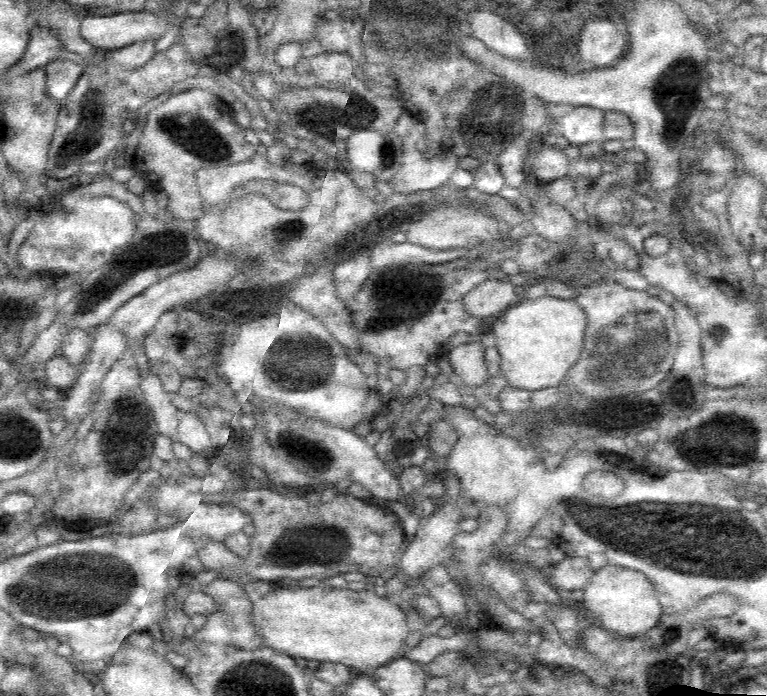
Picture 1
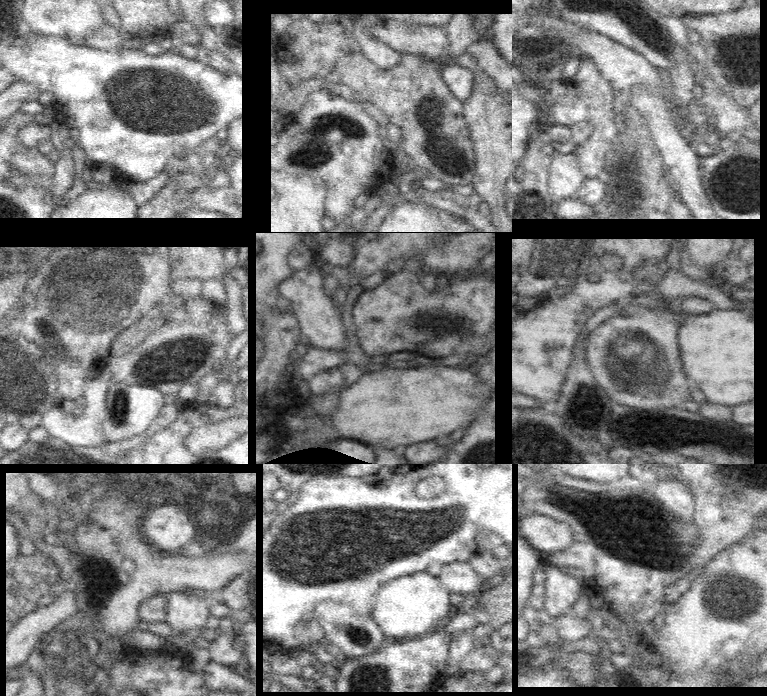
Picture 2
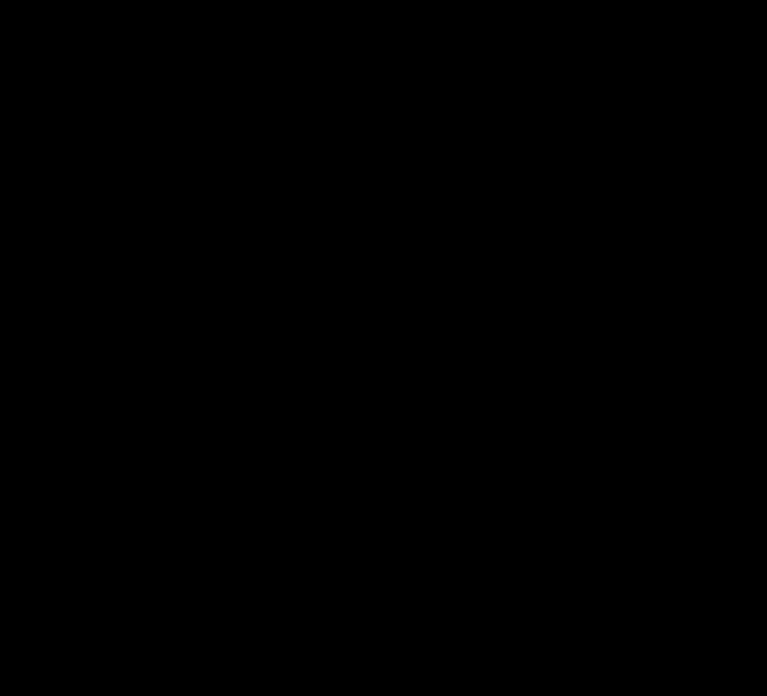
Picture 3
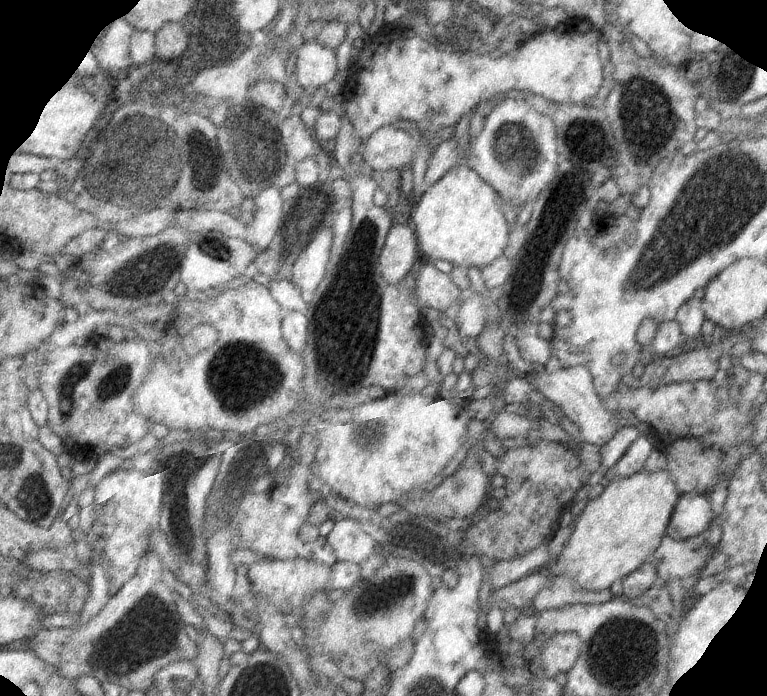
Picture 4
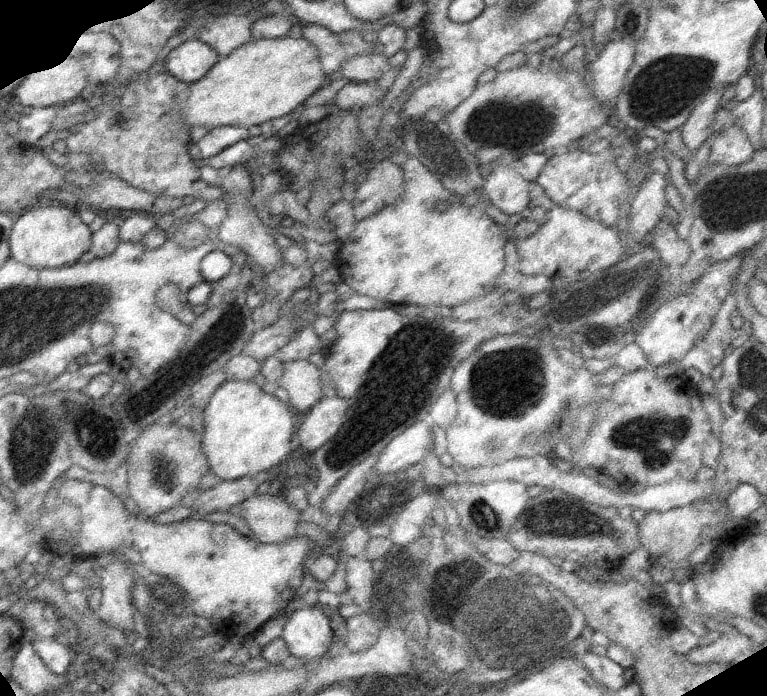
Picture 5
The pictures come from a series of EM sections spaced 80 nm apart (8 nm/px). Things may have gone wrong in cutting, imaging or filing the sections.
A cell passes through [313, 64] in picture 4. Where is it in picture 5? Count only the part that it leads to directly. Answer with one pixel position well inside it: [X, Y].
[306, 634]

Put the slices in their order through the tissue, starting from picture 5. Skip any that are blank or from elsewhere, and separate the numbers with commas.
5, 4, 2, 1

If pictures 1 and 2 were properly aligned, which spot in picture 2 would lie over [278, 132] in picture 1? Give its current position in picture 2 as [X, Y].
[221, 370]

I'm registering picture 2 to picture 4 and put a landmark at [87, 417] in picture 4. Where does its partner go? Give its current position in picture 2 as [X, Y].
[354, 158]

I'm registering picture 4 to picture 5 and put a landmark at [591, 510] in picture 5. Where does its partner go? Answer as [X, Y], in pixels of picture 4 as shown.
[116, 300]

